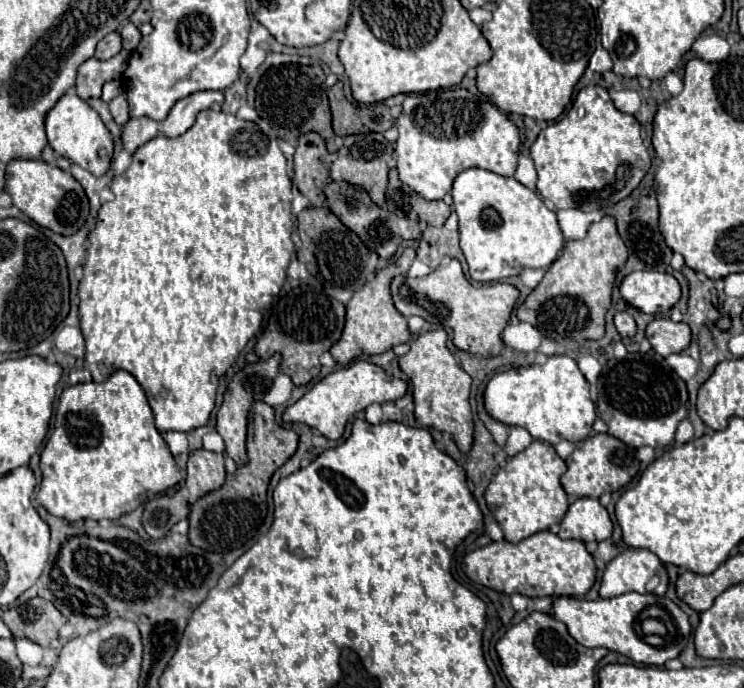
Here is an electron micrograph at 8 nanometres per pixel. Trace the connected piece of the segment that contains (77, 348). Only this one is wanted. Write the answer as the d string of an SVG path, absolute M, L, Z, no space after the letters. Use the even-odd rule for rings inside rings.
M71 307L65 319L68 321L68 325L64 325L64 322L62 322L62 329L60 329L60 333L56 335L56 349L62 351L62 353L70 353L70 355L74 355L76 359L82 359L82 357L84 357L84 337L82 337L82 331L80 331L78 307ZM72 311L74 311L74 315L70 317Z

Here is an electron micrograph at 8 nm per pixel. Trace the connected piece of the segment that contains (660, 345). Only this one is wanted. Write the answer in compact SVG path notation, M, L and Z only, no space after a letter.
M658 317L648 323L646 339L656 353L668 357L672 353L682 353L690 345L692 333L686 323L674 323L666 317Z

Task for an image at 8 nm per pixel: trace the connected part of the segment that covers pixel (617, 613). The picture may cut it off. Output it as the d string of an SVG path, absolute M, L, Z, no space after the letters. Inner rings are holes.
M626 593L620 597L612 599L596 599L596 601L586 601L578 597L556 597L552 615L566 623L570 635L584 647L606 647L610 651L618 651L626 657L630 657L636 663L642 665L664 665L668 659L678 657L684 647L688 645L692 625L688 615L668 597L658 597L652 593ZM650 609L664 609L666 617L662 621L662 631L664 633L646 633L644 631L644 621L648 617L646 611Z

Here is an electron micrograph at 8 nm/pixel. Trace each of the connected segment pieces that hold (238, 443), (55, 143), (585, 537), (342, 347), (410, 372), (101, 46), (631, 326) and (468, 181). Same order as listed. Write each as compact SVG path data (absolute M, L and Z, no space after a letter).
M280 353L272 355L270 359L266 361L258 361L258 363L252 363L252 365L246 365L244 369L240 369L232 381L228 383L228 389L224 393L224 403L218 411L218 417L216 417L216 431L222 435L224 443L226 443L226 453L236 461L238 467L246 465L248 463L248 455L246 455L246 425L248 425L248 411L252 407L254 401L260 401L266 391L270 389L274 377L278 375L280 371Z
M76 93L62 95L60 101L50 109L50 113L46 115L46 135L50 147L58 155L74 161L76 165L84 167L92 175L100 177L110 169L112 155L114 155L114 137L106 129L100 115Z
M582 497L568 507L558 535L562 539L578 539L584 543L604 541L612 535L612 521L606 507L602 507L598 499Z
M407 248L403 254L396 259L394 263L390 263L386 269L380 269L372 281L368 281L362 289L358 289L350 303L346 305L346 327L344 333L340 337L340 341L330 349L332 357L336 359L338 365L348 365L354 359L362 357L362 355L374 355L374 353L386 353L390 351L394 345L400 343L408 343L412 339L412 333L408 329L408 321L404 315L400 315L392 303L390 297L390 281L392 277L397 275L405 275L416 253L412 248Z
M444 329L428 331L410 343L410 351L400 357L400 369L410 377L414 385L414 413L422 427L434 427L454 437L460 451L470 451L474 439L474 421L470 409L470 385L472 377L456 363L448 349L448 335Z
M108 33L96 47L96 59L110 59L122 51L122 39L120 33Z
M626 311L616 313L614 315L614 323L616 323L616 329L618 329L618 333L622 337L634 337L634 333L636 333L636 321L634 321L632 315L628 315Z
M466 169L454 179L452 197L460 217L460 247L474 281L500 281L520 275L526 267L548 269L564 245L556 213L514 177Z

